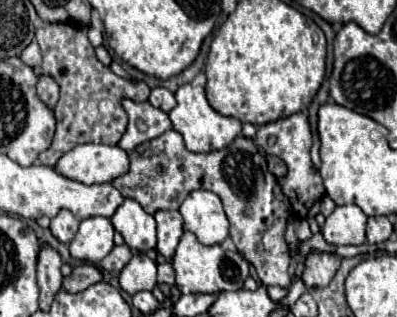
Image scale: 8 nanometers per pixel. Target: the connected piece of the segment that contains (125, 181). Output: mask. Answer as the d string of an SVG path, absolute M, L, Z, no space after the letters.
M170 129L160 137L138 145L130 153L130 171L112 181L112 185L124 195L136 199L148 213L158 209L178 209L182 199L196 189L214 191L226 209L230 221L230 237L242 253L242 239L256 239L246 251L246 259L254 265L264 285L290 287L288 265L292 261L290 247L284 239L286 223L292 213L290 199L282 195L280 183L266 167L266 155L244 135L220 151L190 153L184 147L184 139L178 131Z

